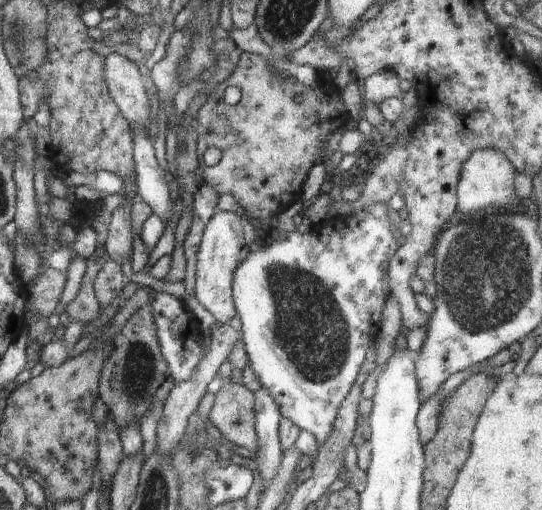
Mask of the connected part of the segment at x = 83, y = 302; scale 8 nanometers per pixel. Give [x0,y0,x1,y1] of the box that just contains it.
[65,252,104,323]

